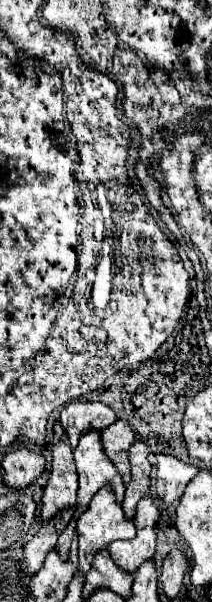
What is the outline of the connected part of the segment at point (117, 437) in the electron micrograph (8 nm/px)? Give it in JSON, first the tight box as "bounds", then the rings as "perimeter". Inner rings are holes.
{"bounds":[100,421,134,485],"perimeter":[[[116,421],[112,427],[106,427],[100,431],[102,447],[108,459],[116,465],[118,473],[122,475],[124,485],[130,483],[130,459],[128,459],[128,447],[134,443],[134,431],[126,421]]]}

